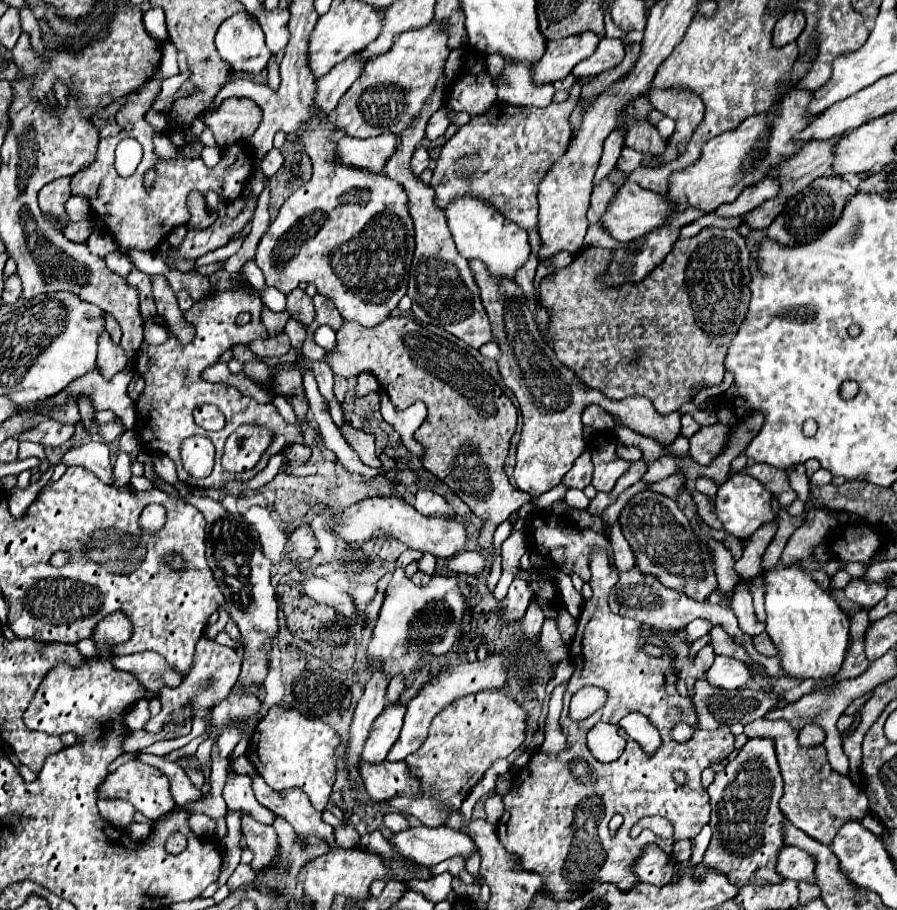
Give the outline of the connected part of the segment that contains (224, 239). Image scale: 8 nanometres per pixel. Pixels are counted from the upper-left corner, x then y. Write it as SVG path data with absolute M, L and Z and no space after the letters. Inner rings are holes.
M249 194L251 202L247 202L247 210L243 210L237 218L219 218L215 224L211 224L207 230L189 230L183 244L173 252L175 258L191 258L197 260L199 256L225 246L233 236L237 236L253 218L253 212L257 208L257 196Z

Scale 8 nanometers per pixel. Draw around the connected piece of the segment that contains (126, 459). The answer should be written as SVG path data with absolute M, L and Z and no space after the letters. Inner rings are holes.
M121 452L117 458L117 464L113 468L113 478L115 478L115 486L127 486L129 478L131 478L131 456L127 452Z

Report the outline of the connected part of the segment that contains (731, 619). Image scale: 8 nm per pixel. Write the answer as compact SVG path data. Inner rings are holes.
M631 568L629 572L619 572L619 582L611 588L611 594L609 594L609 606L611 606L611 610L613 610L615 614L633 618L633 620L637 620L637 622L641 622L641 624L647 624L647 626L655 628L655 630L679 632L679 630L683 630L683 628L685 628L691 620L695 620L695 618L709 620L713 626L723 626L723 630L725 630L739 646L743 646L743 648L751 654L751 658L755 658L755 662L763 664L769 674L785 676L785 672L783 672L781 666L779 666L779 658L767 658L767 656L761 656L761 654L755 652L753 640L751 640L745 632L739 630L735 612L733 612L731 608L723 608L723 606L711 604L711 602L695 602L695 600L687 598L683 592L663 586L655 576L643 574L643 572L639 572L637 568Z

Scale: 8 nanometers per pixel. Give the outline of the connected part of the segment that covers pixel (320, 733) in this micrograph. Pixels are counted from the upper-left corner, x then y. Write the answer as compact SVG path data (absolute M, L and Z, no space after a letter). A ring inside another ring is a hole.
M273 708L265 720L261 720L249 740L247 756L253 760L259 776L273 790L303 790L311 804L323 812L335 782L337 760L335 750L339 746L339 734L321 720L311 720L297 710Z

